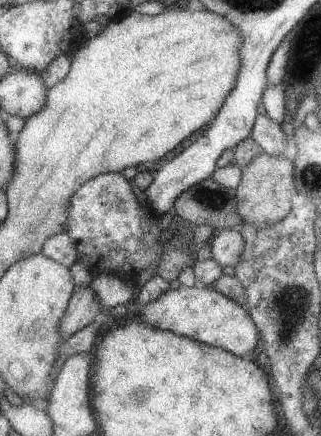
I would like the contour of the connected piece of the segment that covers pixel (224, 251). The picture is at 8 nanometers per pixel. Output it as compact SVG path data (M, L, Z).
M222 229L212 235L208 245L211 248L211 258L223 268L234 266L240 260L244 240L236 229Z

